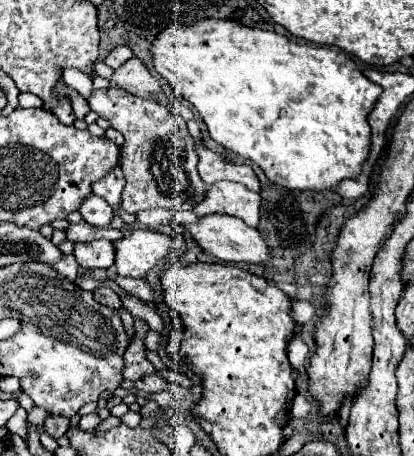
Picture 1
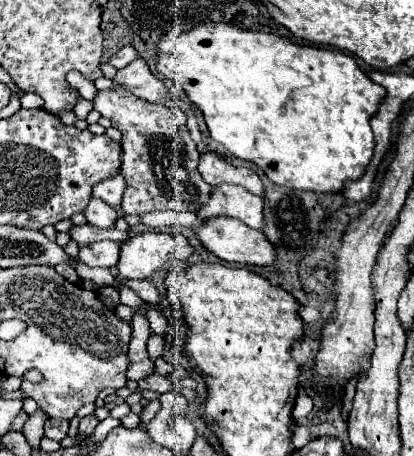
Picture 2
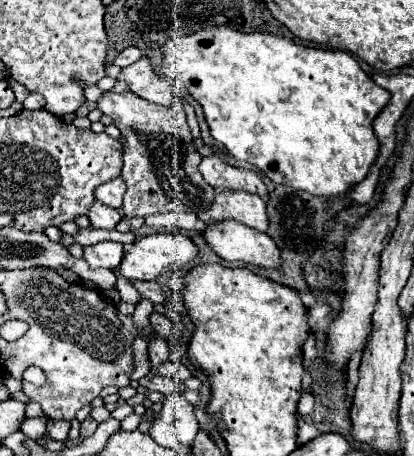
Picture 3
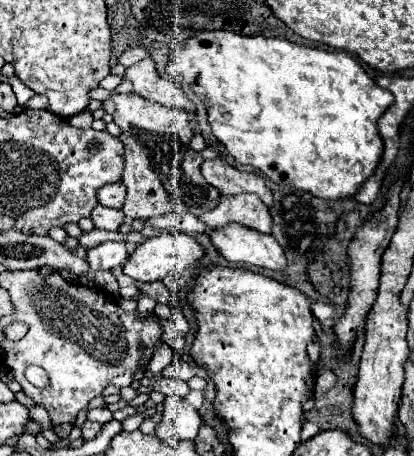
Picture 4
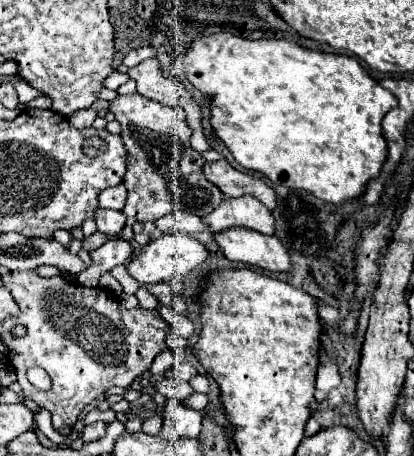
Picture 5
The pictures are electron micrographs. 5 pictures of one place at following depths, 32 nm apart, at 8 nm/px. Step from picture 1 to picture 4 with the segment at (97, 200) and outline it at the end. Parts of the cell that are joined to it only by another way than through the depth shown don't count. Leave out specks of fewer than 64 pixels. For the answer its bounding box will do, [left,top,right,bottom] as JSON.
[90,204,124,230]

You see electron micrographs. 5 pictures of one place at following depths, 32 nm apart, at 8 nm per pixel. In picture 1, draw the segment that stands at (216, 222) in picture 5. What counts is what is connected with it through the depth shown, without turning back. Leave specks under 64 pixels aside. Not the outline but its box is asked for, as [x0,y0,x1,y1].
[192,180,260,226]

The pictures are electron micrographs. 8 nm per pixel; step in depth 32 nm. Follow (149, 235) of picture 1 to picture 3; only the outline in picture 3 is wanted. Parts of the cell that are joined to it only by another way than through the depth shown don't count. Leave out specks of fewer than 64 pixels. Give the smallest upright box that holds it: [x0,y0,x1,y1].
[120,234,198,280]

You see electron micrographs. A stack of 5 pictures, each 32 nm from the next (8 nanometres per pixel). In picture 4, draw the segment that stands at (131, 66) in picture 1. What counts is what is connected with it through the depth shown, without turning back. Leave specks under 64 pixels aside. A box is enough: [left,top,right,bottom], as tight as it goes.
[122,58,194,110]

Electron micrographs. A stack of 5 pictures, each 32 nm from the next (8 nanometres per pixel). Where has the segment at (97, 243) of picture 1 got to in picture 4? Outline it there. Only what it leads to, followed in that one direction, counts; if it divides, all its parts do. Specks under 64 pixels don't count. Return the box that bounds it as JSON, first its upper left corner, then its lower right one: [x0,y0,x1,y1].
[86,242,128,272]

